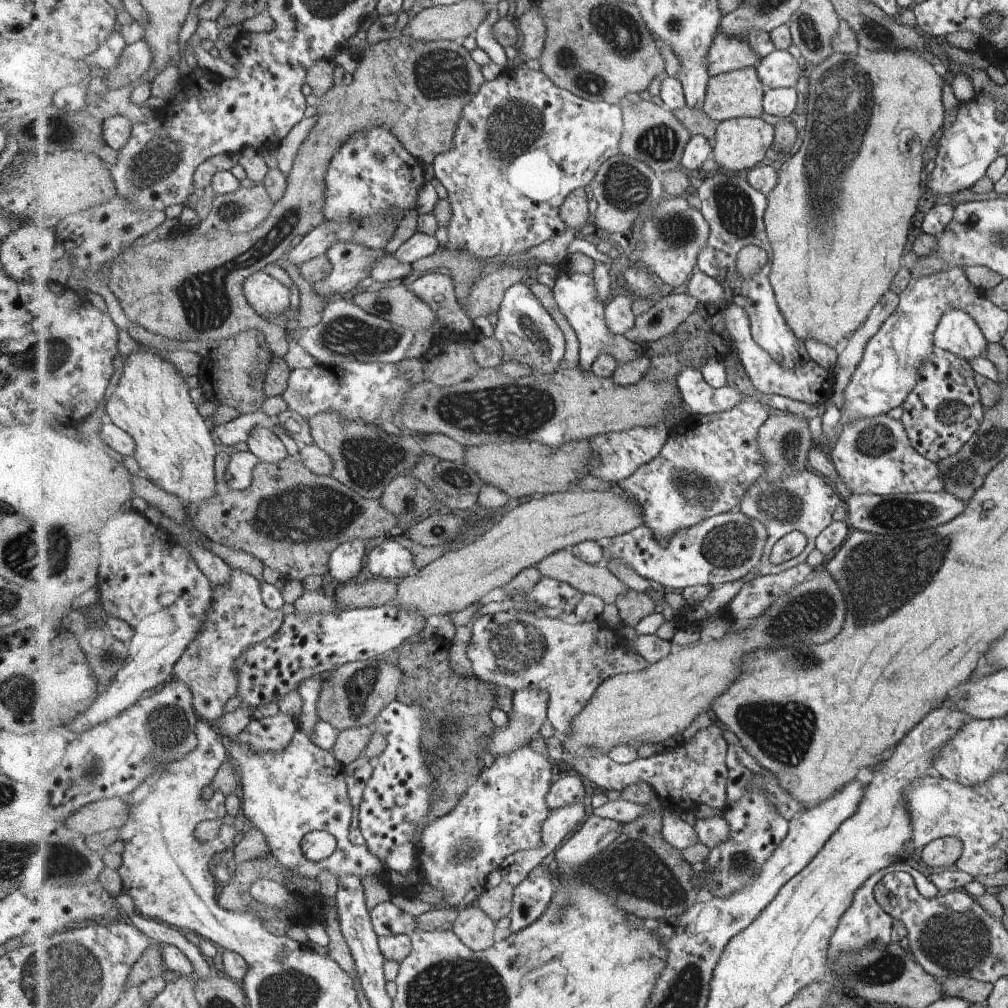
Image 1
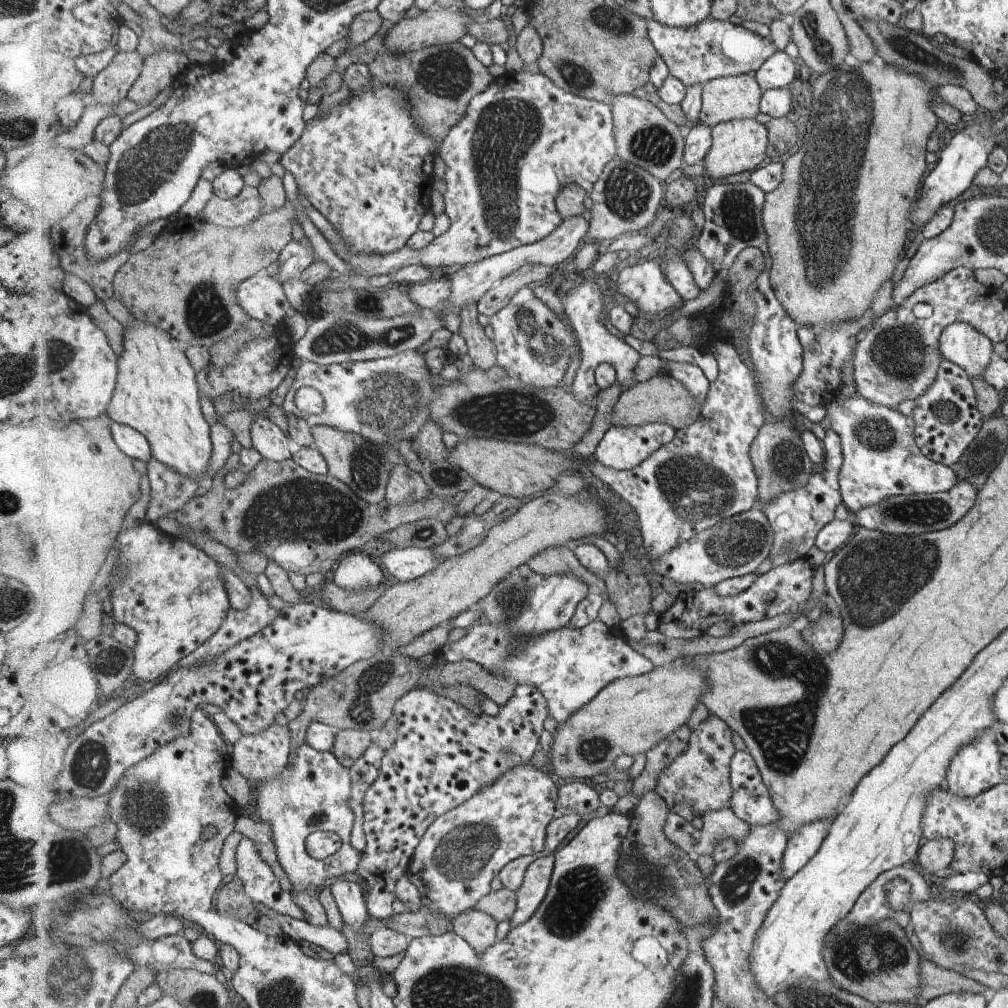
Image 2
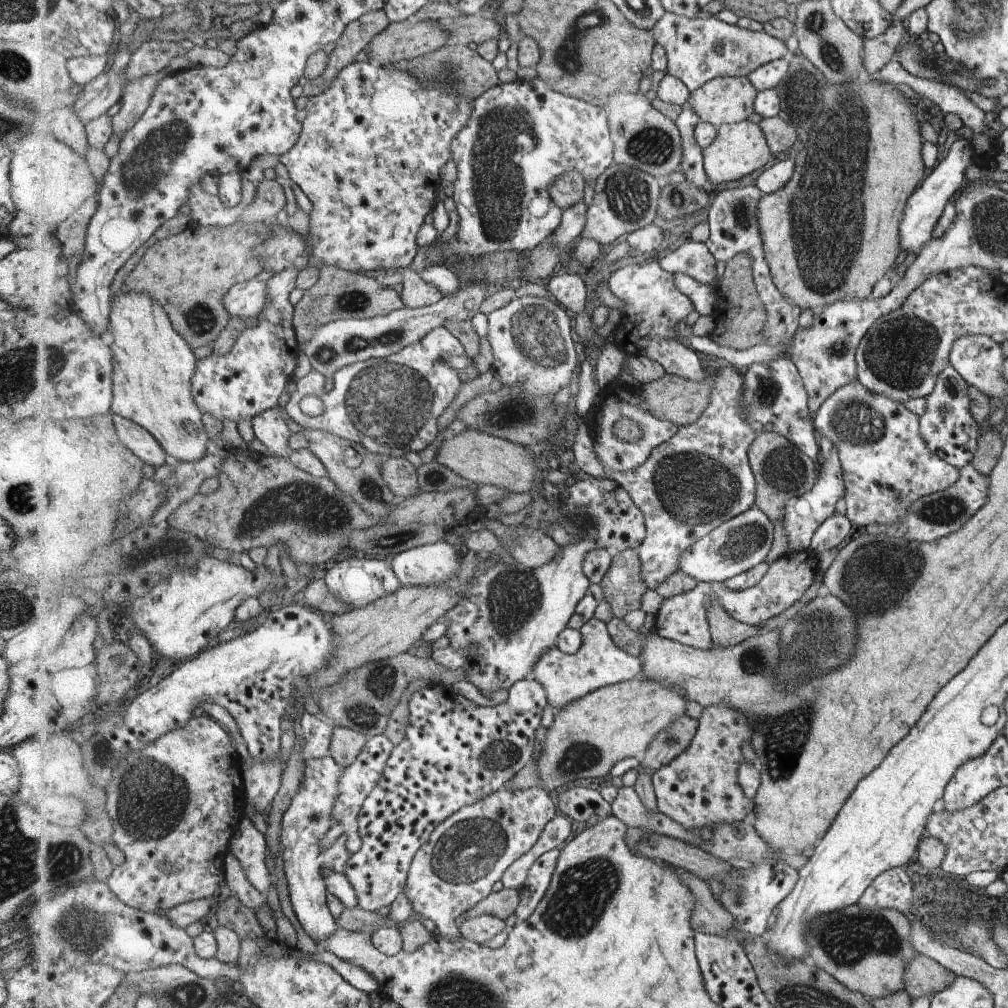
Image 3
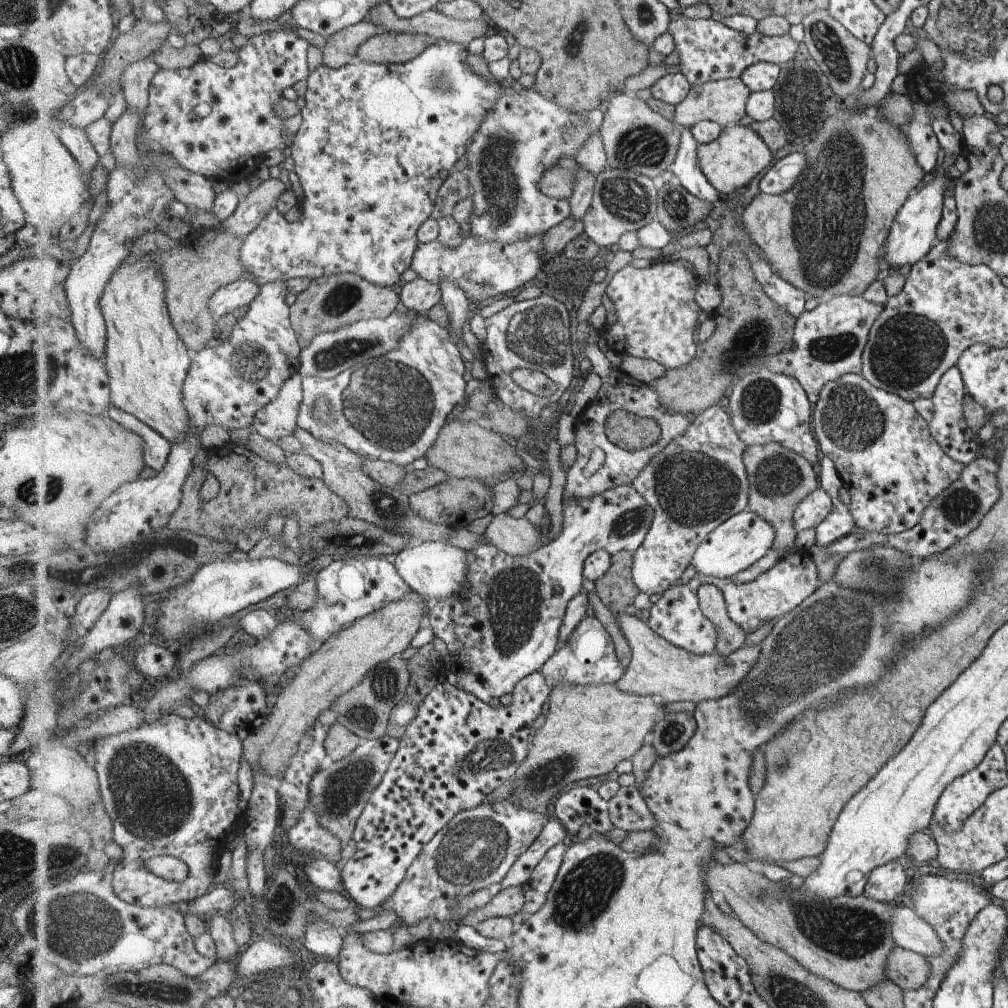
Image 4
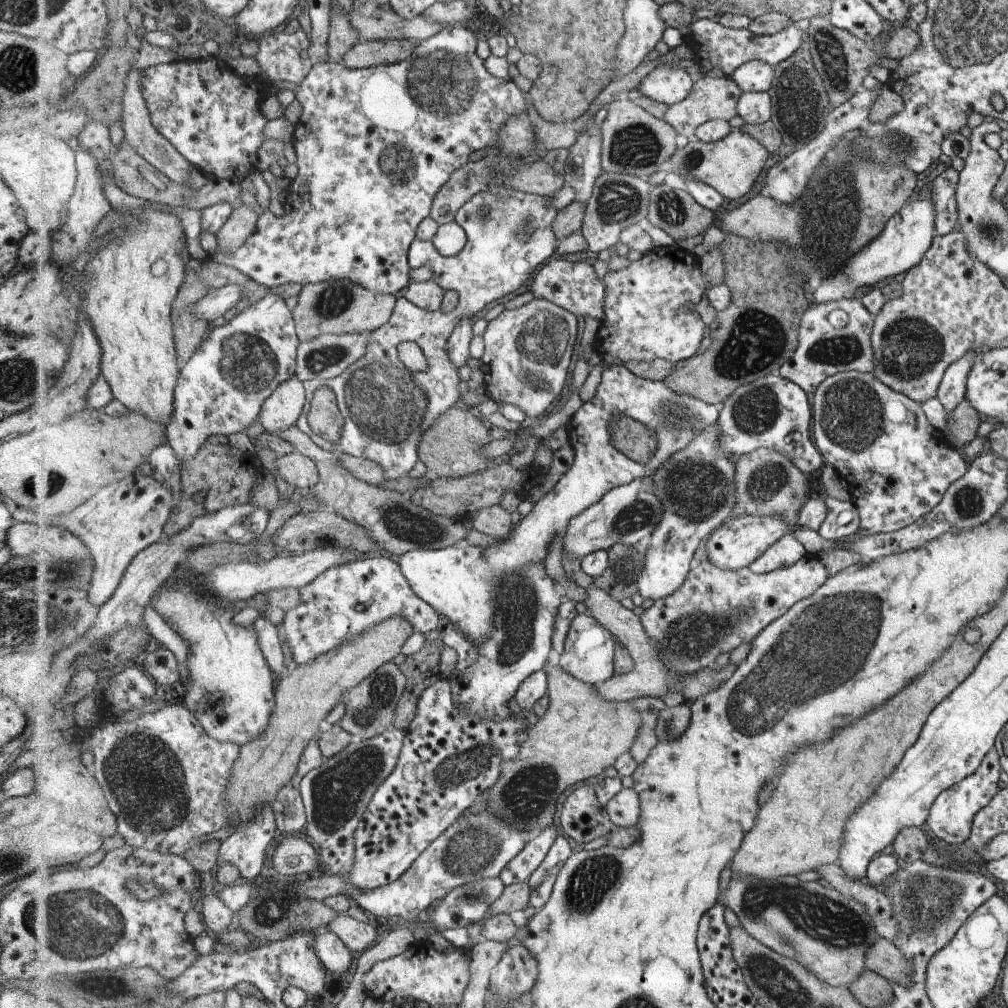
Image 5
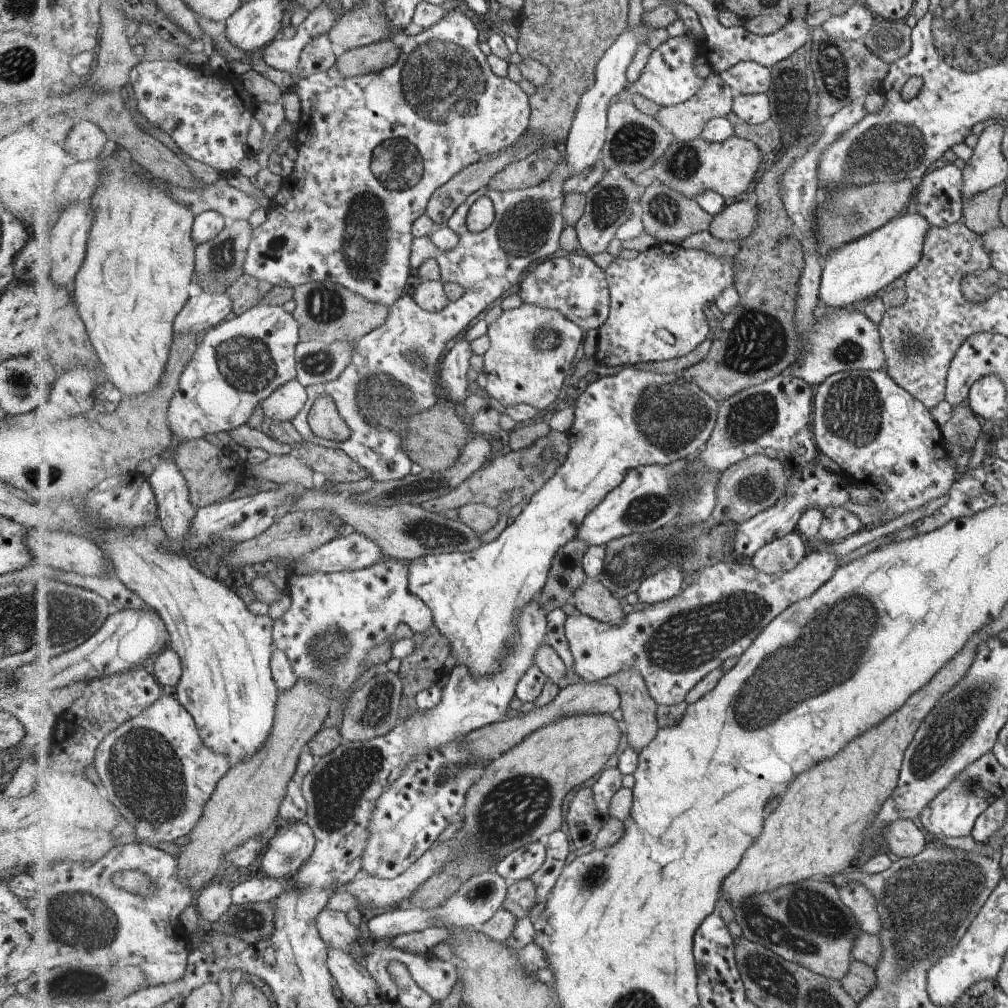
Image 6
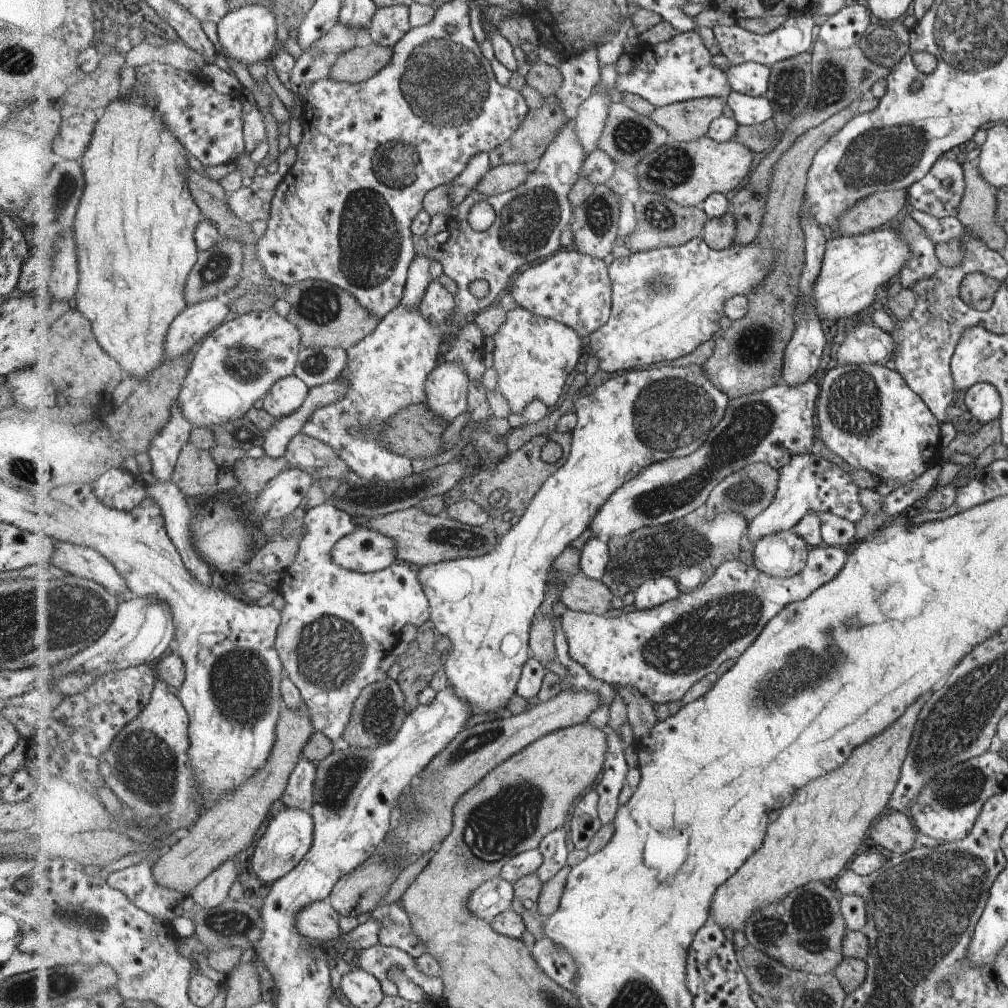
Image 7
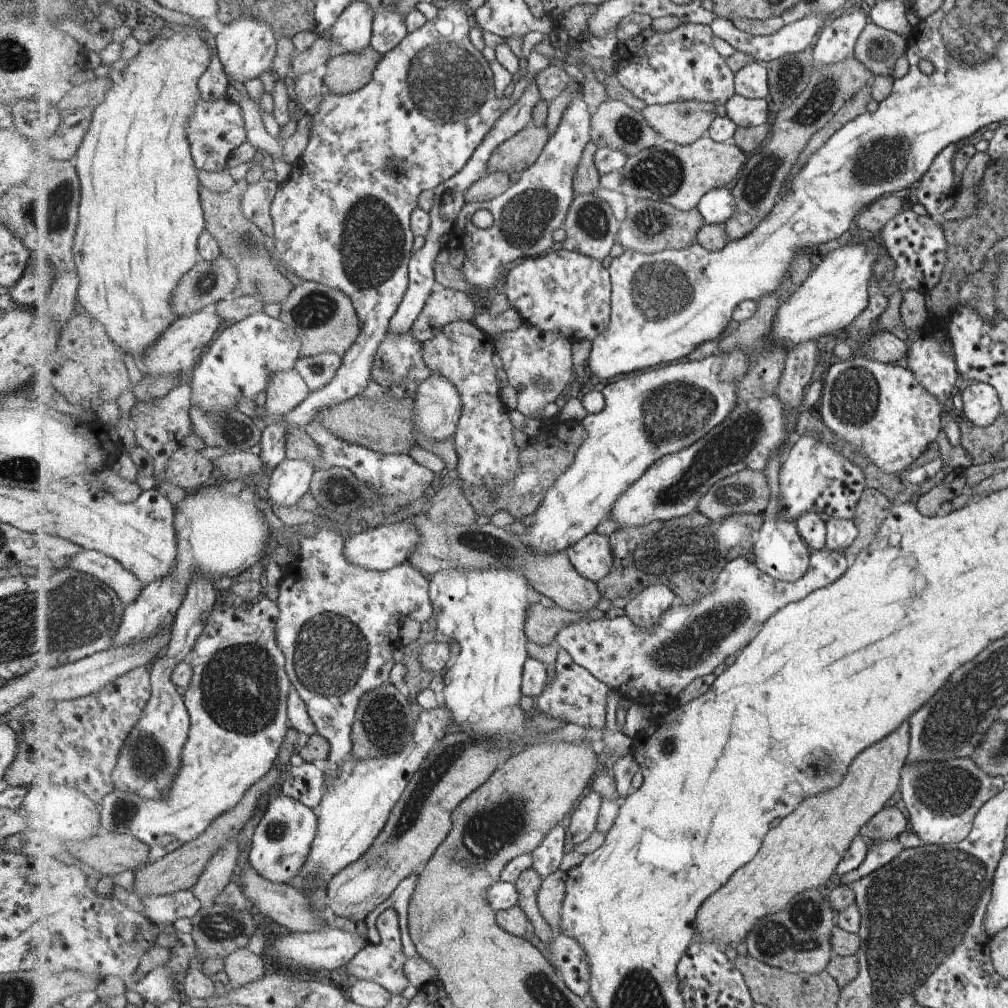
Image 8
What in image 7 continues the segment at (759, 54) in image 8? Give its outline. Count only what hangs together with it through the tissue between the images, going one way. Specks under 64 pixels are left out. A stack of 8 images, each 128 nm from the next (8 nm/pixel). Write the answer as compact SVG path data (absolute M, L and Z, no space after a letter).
M798 14L789 17L778 30L767 35L749 32L738 24L733 26L719 24L713 26L709 38L714 38L720 50L719 54L726 57L732 65L754 61L772 68L779 60L810 51L816 41L816 31L820 22L815 16Z

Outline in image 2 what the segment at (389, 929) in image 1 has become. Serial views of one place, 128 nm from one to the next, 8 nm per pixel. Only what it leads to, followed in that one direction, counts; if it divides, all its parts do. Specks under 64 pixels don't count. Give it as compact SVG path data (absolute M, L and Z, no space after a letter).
M431 684L413 689L400 698L396 702L394 714L398 718L398 737L384 756L379 778L364 798L364 831L368 841L361 851L360 865L354 872L366 885L364 892L370 916L383 920L386 924L389 922L390 926L401 919L393 913L398 880L409 875L413 855L427 828L445 812L473 798L478 793L477 790L490 787L512 768L529 762L540 749L539 738L543 732L543 724L547 716L550 716L548 700L539 687L532 684L516 684L511 700L500 706L495 716L472 711L451 697L441 696L433 690Z

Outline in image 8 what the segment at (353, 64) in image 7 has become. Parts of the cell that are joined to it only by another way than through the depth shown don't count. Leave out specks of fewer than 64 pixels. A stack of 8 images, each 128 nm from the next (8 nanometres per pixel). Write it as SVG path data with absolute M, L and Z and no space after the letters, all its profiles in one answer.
M372 46L360 53L339 52L328 61L322 74L326 91L334 95L348 95L360 91L374 77L383 55Z

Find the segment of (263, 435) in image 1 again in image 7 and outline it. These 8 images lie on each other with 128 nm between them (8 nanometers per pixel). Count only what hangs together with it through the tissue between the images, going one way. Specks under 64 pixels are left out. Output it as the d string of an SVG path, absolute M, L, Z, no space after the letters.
M299 376L283 378L264 397L264 409L277 419L287 418L305 404L310 390Z

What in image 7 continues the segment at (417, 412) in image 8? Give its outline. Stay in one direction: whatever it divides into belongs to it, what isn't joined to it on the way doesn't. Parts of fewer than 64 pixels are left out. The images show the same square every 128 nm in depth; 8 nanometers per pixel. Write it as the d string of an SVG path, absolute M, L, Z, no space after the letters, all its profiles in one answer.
M444 362L429 376L425 405L448 424L468 410L469 374L459 362Z

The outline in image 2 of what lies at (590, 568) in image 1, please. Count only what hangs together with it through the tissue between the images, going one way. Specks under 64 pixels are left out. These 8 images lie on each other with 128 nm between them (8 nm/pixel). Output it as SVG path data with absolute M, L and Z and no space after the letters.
M554 546L536 554L527 564L528 568L542 575L573 573L582 578L588 585L593 585L601 590L601 594L609 593L605 578L598 577L587 570L577 558L575 550L567 546Z

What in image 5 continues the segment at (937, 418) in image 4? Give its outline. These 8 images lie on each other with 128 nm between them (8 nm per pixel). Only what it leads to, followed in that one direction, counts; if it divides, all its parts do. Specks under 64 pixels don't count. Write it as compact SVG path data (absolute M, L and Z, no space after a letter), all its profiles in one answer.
M979 347L967 351L963 357L953 361L940 380L940 386L936 392L936 398L942 404L947 414L951 413L963 400L965 392L965 380L968 380L968 372L972 368L973 356L979 352Z

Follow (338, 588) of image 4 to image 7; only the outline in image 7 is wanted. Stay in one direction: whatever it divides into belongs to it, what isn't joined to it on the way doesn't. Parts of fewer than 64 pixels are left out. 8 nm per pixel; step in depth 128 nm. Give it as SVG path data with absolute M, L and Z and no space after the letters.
M331 502L309 509L303 520L307 533L299 542L295 562L281 573L278 585L286 605L281 611L282 622L276 637L276 650L280 652L285 673L301 690L316 731L329 736L333 742L344 739L345 730L352 722L356 701L365 688L389 676L381 672L381 662L402 641L404 627L409 624L423 626L432 618L432 607L421 584L420 569L412 564L396 562L385 570L361 573L341 568L333 562L330 551L334 544L358 529L351 518Z

